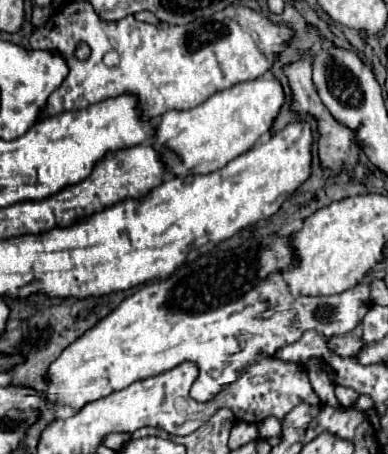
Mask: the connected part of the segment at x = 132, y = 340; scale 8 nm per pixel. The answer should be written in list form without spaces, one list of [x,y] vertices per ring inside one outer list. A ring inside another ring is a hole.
[[[273,237],[265,243],[259,241],[255,245],[241,245],[231,251],[213,251],[209,255],[201,255],[199,259],[179,267],[167,279],[141,287],[137,293],[125,297],[119,307],[101,319],[101,323],[93,325],[79,339],[75,339],[53,363],[49,363],[47,371],[41,375],[41,381],[45,385],[41,389],[41,395],[49,403],[81,407],[135,381],[165,373],[189,361],[197,363],[199,367],[199,377],[195,379],[189,395],[197,401],[209,401],[221,387],[233,383],[249,363],[261,357],[273,357],[279,347],[295,343],[305,331],[321,331],[325,337],[339,337],[353,331],[353,327],[357,327],[357,323],[371,307],[371,283],[365,279],[341,295],[299,297],[287,307],[287,289],[281,277],[281,271],[287,267],[287,253],[289,243],[283,237]],[[273,301],[279,301],[279,311],[269,321],[255,319],[255,315]]]

